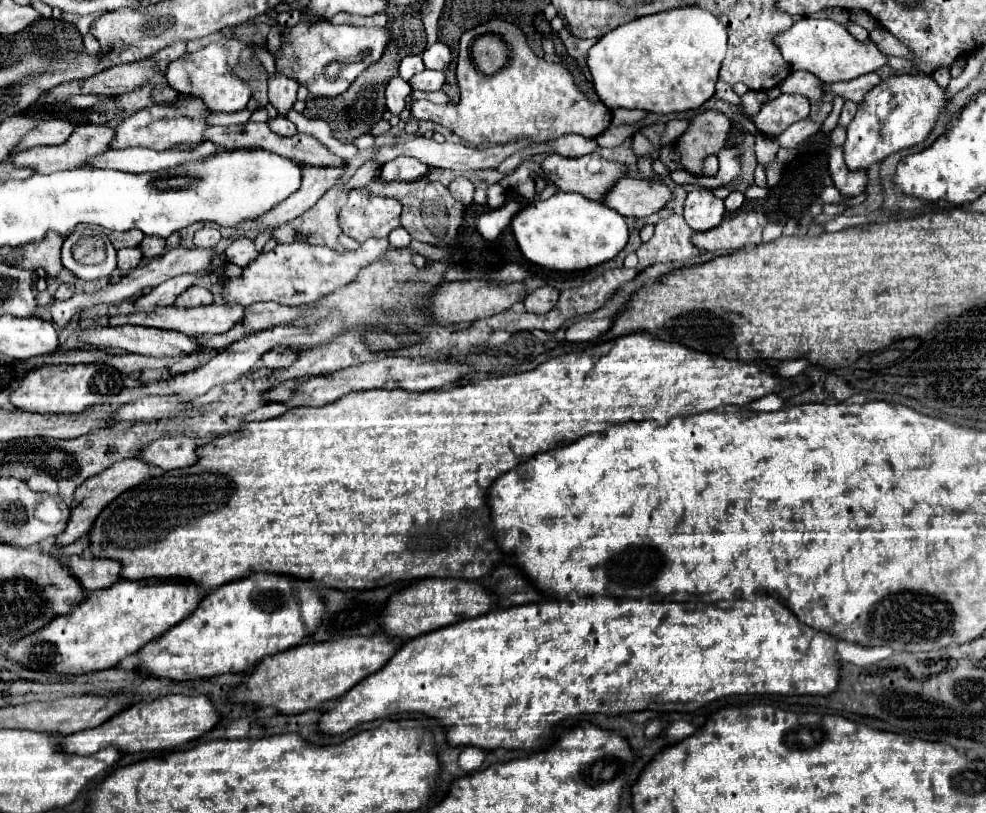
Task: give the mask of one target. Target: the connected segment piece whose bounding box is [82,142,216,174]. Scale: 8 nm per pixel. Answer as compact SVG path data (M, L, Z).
M204 142L202 146L180 152L180 150L148 150L148 148L124 148L124 150L112 150L108 148L106 152L92 156L82 164L82 168L112 168L120 172L158 172L166 168L174 168L186 160L198 160L210 156L210 152L216 150L214 142Z

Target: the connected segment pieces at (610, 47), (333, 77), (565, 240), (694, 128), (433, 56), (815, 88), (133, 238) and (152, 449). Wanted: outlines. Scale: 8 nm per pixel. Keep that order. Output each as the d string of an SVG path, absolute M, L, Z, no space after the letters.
M674 8L652 16L642 16L628 24L618 26L610 34L602 36L586 54L586 64L592 74L592 84L610 110L616 108L640 108L656 114L672 114L684 110L696 110L714 96L714 84L718 70L726 54L726 30L722 22L702 8Z
M306 14L300 16L300 22L282 34L280 52L274 56L276 70L274 74L282 72L288 78L294 78L298 84L306 86L312 96L340 96L348 90L354 78L364 72L370 64L378 62L386 44L390 42L390 32L386 28L358 28L358 26L336 26L330 20L318 18L314 22L306 20Z
M558 192L548 200L526 204L512 218L512 232L520 252L532 264L560 272L594 268L614 258L628 242L628 226L618 212L568 192Z
M704 110L690 118L686 132L674 142L680 152L680 164L686 172L698 174L706 156L716 156L730 132L730 120L718 110Z
M436 42L432 48L428 48L424 54L424 64L430 70L446 70L452 56L450 56L450 48L444 42Z
M792 72L782 84L782 94L802 94L810 102L820 102L824 98L824 84L810 72Z
M130 230L130 232L108 232L108 238L112 242L112 246L118 250L118 248L136 248L144 234L138 232L138 230Z
M164 436L144 446L136 458L144 460L146 464L158 466L162 470L186 468L198 460L196 442L194 438L188 436Z

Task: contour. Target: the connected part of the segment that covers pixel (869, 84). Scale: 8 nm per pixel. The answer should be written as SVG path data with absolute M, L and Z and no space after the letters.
M872 72L872 74L866 74L866 76L860 76L852 82L844 82L844 84L830 84L830 88L826 88L826 94L836 94L836 96L842 96L846 100L852 100L852 102L860 102L864 98L864 94L874 88L882 78Z

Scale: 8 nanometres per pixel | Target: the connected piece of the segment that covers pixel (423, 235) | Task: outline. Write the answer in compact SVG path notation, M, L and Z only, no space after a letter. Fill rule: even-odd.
M374 180L368 186L360 188L364 192L374 192L374 194L382 194L382 196L392 196L396 200L402 202L404 210L402 210L402 228L420 242L432 244L432 246L447 247L453 244L459 229L463 225L460 214L464 212L464 206L458 204L450 190L446 186L442 186L440 182L428 182L428 180L416 180L416 182L382 182L382 180ZM446 220L449 227L446 232Z

